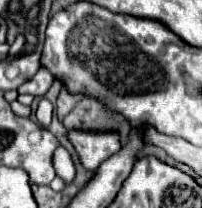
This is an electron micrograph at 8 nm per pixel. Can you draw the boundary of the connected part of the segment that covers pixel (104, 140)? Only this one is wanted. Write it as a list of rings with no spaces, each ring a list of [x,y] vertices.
[[[70,131],[68,137],[76,147],[76,153],[86,169],[96,169],[104,159],[120,151],[120,139],[116,133]]]

